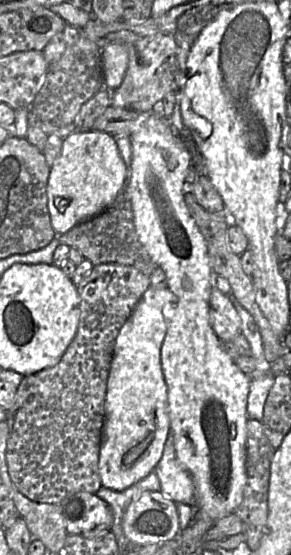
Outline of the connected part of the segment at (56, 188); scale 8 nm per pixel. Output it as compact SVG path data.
M86 131L86 132L74 132L69 134L63 139L62 150L60 156L50 166L50 174L47 183L47 196L48 196L48 211L50 214L51 225L57 234L64 234L78 224L86 222L106 210L117 198L122 190L125 190L128 178L128 167L123 160L120 151L118 149L115 138L106 132L100 131Z

